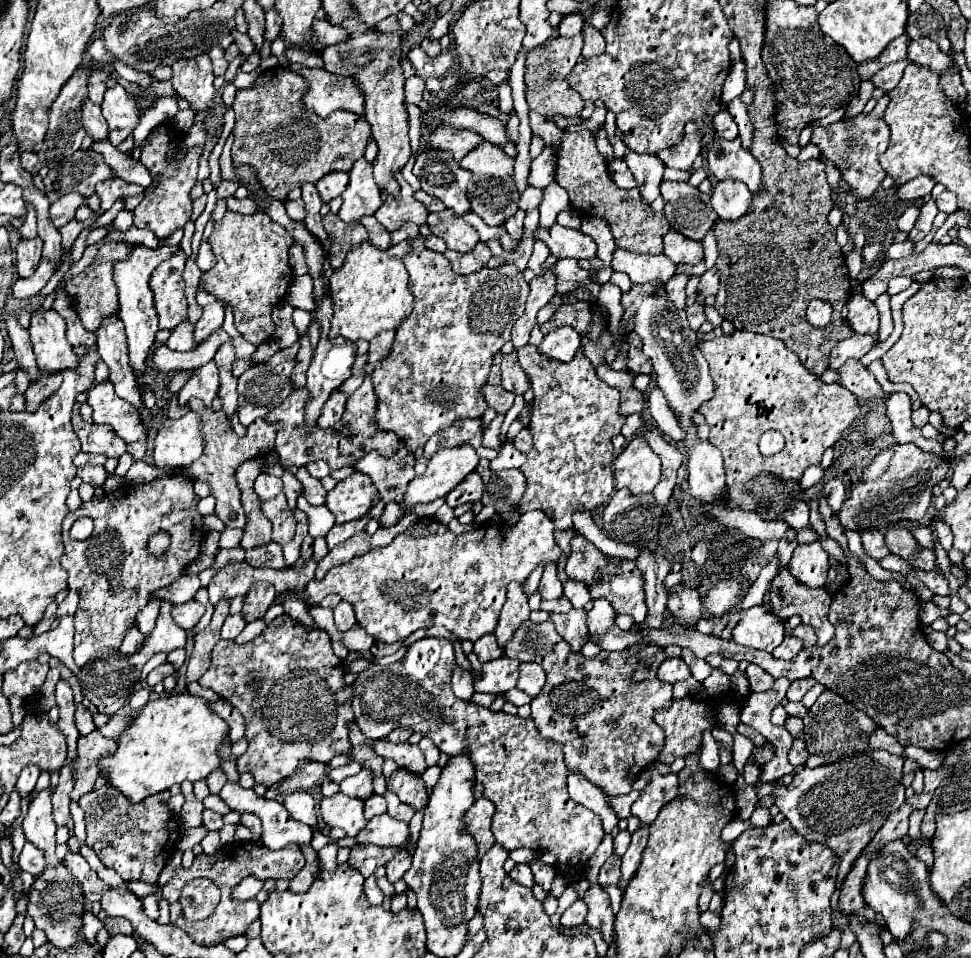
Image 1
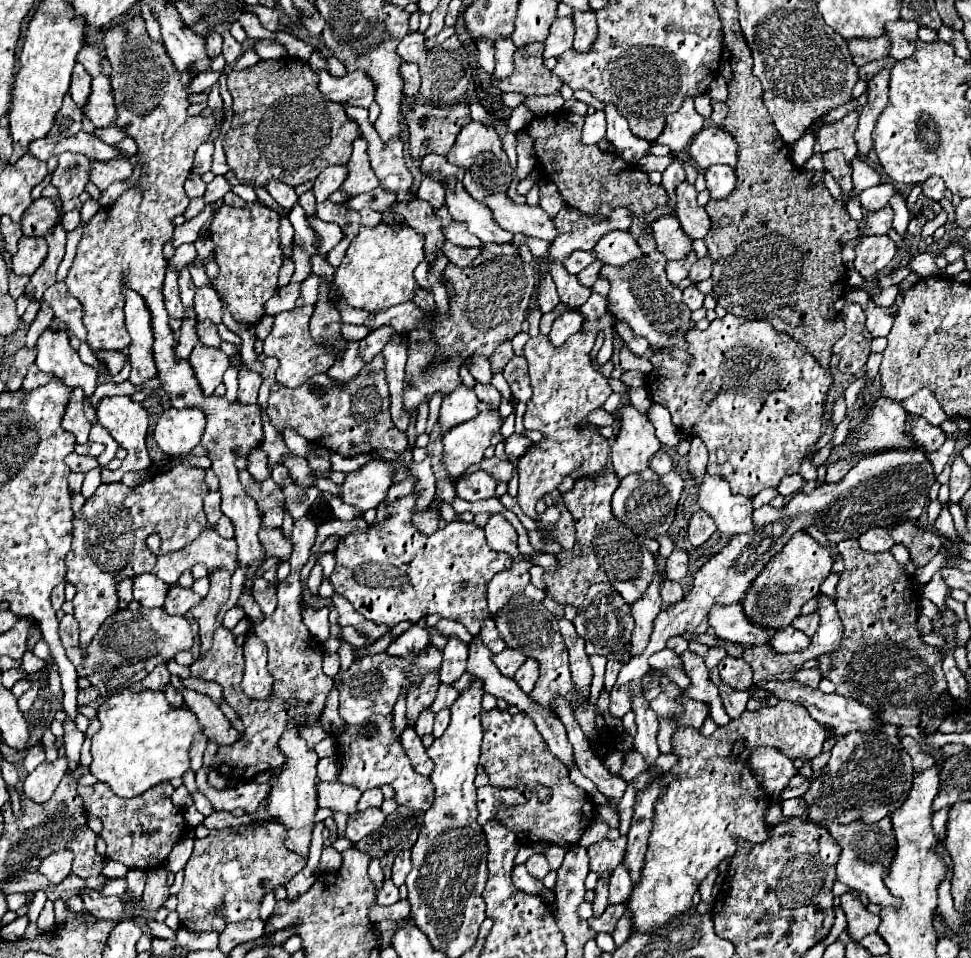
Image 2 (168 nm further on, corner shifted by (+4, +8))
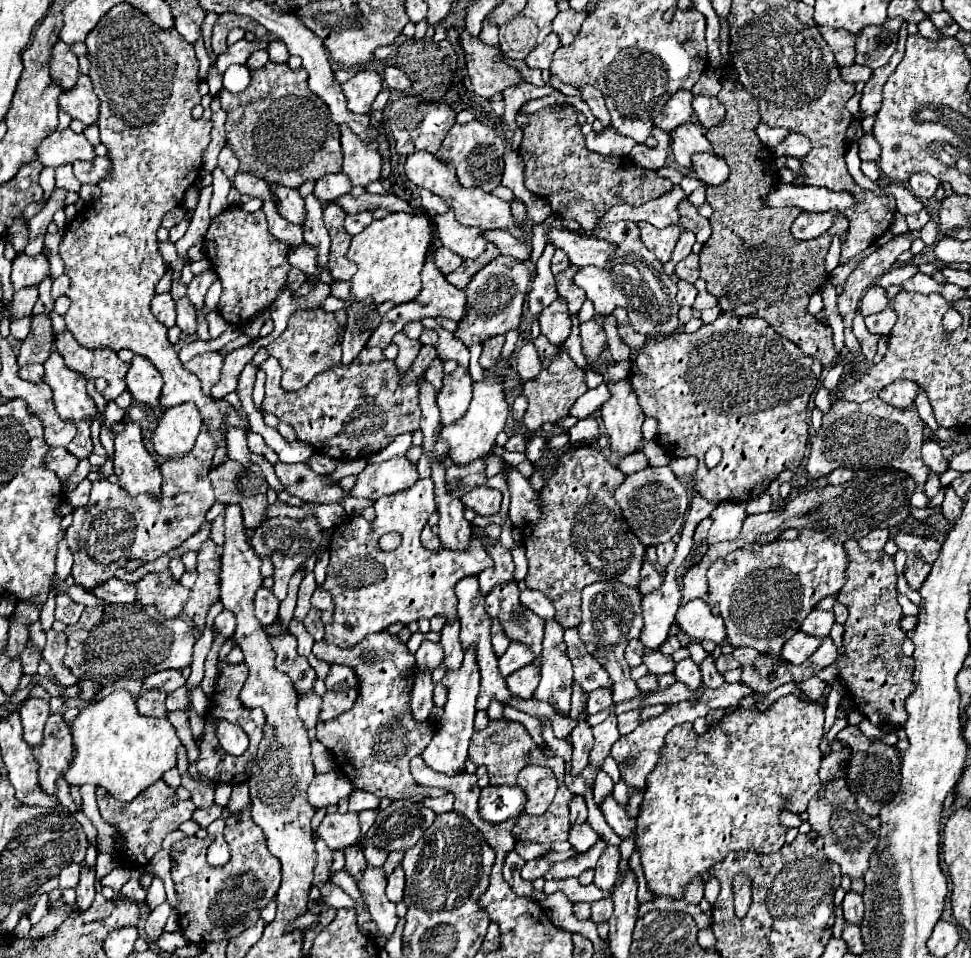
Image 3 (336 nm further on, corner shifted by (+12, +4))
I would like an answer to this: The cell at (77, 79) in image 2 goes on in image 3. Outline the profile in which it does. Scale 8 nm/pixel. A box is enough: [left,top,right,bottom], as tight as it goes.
[52,40,80,92]

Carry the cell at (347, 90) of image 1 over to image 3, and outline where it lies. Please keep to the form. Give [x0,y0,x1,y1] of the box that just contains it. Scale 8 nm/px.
[342,70,382,114]

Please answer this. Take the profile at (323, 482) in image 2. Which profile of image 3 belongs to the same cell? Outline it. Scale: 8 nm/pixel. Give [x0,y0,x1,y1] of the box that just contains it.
[340,496,374,516]

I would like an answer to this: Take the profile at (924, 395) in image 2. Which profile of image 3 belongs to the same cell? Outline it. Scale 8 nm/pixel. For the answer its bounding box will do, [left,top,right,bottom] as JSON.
[880,380,918,410]

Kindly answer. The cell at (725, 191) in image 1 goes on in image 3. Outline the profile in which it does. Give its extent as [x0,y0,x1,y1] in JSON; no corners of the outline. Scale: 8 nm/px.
[694,154,728,186]

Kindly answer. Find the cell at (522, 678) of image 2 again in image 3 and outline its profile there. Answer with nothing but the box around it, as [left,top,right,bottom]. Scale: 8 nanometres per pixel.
[506,664,540,698]

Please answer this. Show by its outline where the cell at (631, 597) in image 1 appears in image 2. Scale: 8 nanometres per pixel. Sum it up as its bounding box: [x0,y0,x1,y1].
[542,470,656,606]

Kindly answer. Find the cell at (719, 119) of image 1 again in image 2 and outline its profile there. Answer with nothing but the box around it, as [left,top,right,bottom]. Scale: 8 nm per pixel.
[712,100,728,126]

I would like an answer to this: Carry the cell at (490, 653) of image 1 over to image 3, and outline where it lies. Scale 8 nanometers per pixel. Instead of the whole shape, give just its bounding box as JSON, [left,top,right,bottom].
[492,620,508,656]

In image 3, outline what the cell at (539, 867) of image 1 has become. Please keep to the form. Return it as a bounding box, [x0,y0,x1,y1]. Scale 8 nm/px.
[522,858,550,882]

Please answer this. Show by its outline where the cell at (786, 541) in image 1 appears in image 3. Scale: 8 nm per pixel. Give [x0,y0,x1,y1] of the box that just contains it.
[800,610,834,638]

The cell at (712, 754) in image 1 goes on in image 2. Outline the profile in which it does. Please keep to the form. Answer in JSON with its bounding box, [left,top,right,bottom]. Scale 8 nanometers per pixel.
[704,648,728,668]

